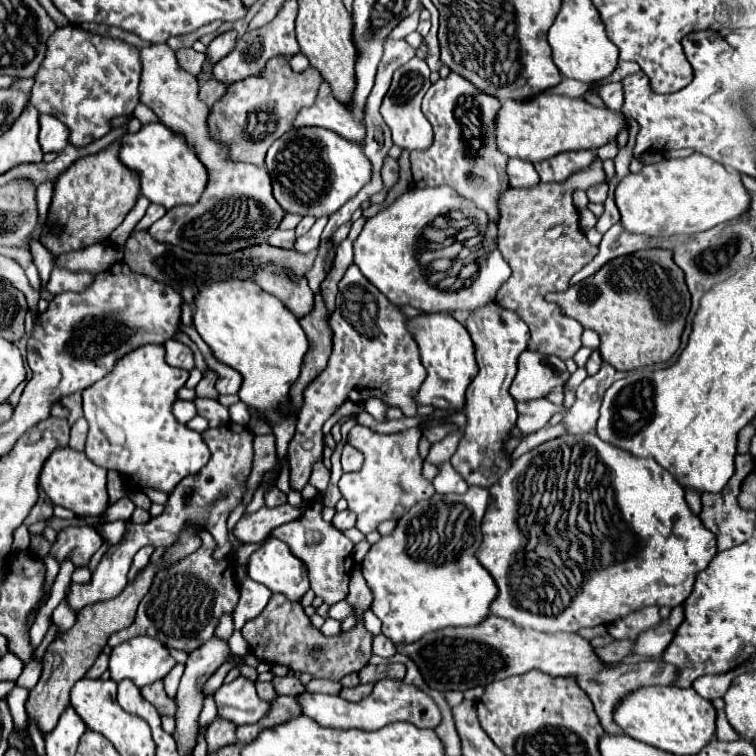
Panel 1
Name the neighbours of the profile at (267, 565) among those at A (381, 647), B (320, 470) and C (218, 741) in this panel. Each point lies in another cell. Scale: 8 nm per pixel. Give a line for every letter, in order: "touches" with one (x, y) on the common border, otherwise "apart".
A: apart
B: apart
C: apart

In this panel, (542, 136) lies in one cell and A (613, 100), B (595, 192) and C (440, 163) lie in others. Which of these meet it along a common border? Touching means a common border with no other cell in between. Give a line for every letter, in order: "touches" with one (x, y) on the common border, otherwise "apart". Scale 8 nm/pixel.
A: touches (612, 109)
B: apart
C: touches (494, 134)

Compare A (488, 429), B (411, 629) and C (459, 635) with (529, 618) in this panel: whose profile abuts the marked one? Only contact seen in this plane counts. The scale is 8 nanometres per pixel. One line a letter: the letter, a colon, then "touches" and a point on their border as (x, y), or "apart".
A: touches (500, 477)
B: touches (478, 549)
C: touches (530, 629)

